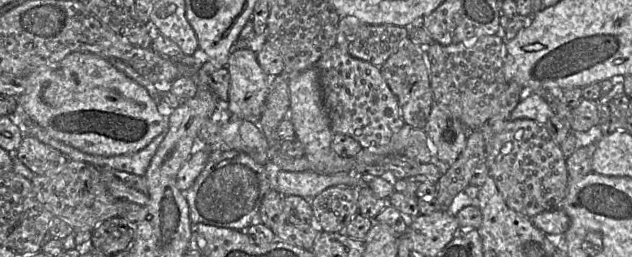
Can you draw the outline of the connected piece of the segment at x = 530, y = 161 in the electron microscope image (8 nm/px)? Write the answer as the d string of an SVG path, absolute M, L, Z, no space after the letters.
M531 119L506 121L503 129L493 135L485 162L506 204L530 219L558 208L567 194L566 158L545 126Z

